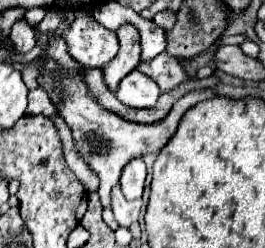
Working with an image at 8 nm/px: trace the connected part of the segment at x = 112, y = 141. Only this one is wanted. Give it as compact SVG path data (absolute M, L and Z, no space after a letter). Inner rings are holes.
M51 58L39 60L35 64L39 76L49 76L53 80L53 92L51 92L51 102L55 104L55 108L59 110L59 114L65 118L65 122L69 124L69 128L73 130L73 138L77 144L79 154L83 156L83 160L91 166L91 170L101 178L101 186L99 186L99 198L103 206L109 206L109 194L111 188L119 182L121 170L125 168L125 164L131 158L137 156L145 156L145 154L153 154L159 152L169 138L175 134L183 114L193 108L195 104L199 104L201 100L209 100L215 98L217 92L213 88L205 88L205 90L193 90L187 92L175 106L173 110L167 114L167 118L163 118L161 122L155 124L135 124L135 122L127 122L121 116L113 114L111 110L103 108L97 98L93 98L93 94L89 92L87 84L83 82L83 76L77 70L65 70L63 66L59 66L57 62L53 62Z

